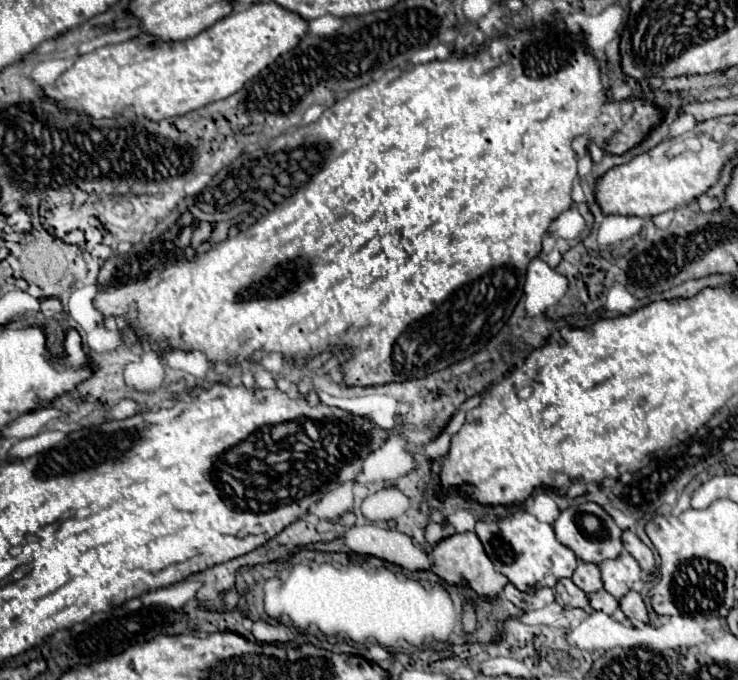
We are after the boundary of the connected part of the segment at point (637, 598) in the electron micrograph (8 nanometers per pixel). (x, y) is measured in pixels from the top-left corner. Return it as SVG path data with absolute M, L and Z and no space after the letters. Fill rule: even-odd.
M628 592L624 598L620 598L620 610L628 618L648 622L648 610L646 610L646 604L638 592Z

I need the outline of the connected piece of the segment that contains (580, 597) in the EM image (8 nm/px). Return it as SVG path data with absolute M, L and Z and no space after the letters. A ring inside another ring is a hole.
M560 580L556 592L558 592L558 600L562 604L568 604L572 608L586 608L588 606L588 596L572 580Z

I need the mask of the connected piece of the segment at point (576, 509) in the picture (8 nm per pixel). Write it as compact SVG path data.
M584 502L580 506L570 506L560 512L554 524L556 540L570 548L582 562L600 564L604 560L614 560L622 552L622 530L612 520L612 516L596 502Z

